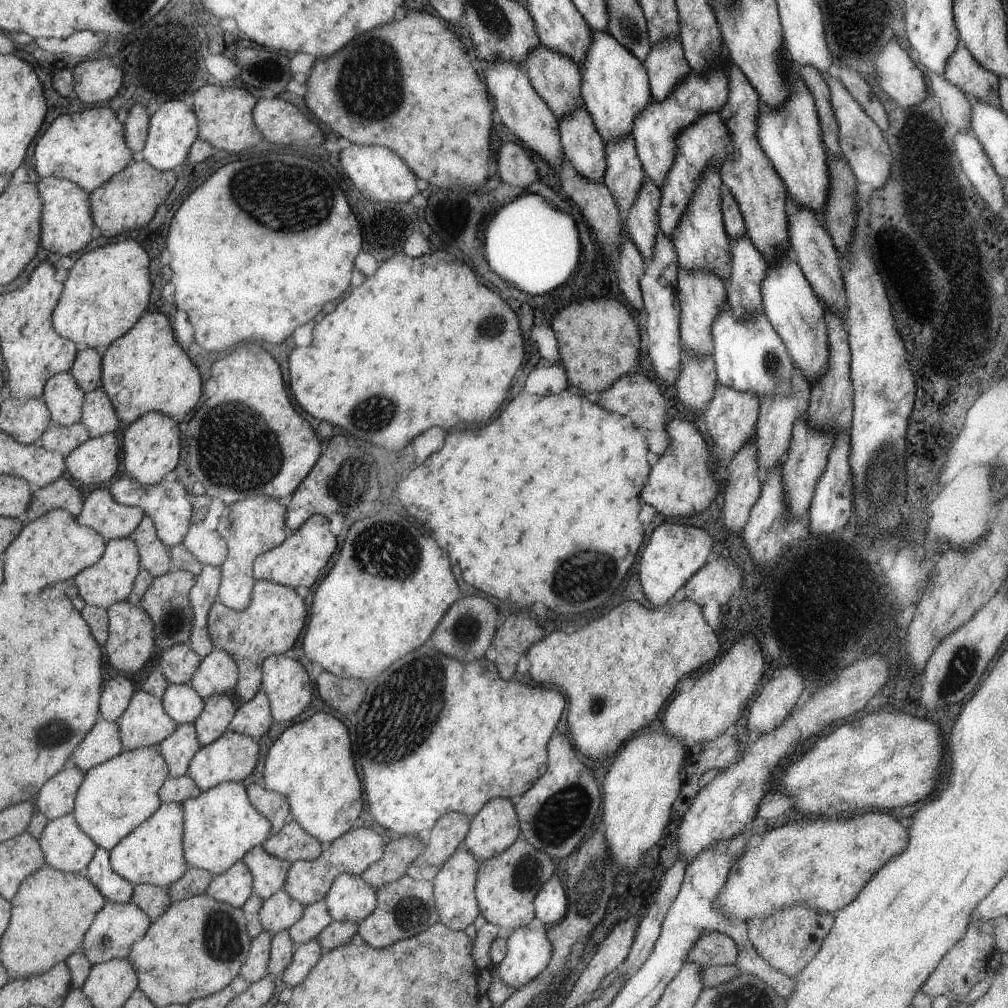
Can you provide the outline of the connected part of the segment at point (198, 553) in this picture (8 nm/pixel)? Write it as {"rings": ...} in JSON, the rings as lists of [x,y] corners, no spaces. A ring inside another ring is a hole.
{"rings":[[[202,522],[191,525],[181,543],[199,560],[202,566],[210,565],[220,568],[225,561],[226,542],[217,534],[216,530],[207,530]]]}

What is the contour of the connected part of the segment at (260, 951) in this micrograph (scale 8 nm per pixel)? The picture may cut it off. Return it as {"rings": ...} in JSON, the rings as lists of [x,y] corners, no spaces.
{"rings":[[[266,931],[259,932],[255,938],[250,940],[250,948],[246,960],[238,973],[247,983],[255,983],[262,977],[269,975],[267,968],[271,940],[272,934]]]}

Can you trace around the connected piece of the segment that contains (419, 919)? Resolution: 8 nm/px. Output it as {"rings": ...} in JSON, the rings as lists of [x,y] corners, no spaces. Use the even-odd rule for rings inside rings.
{"rings":[[[404,875],[394,882],[383,884],[376,890],[375,909],[358,923],[356,933],[364,944],[381,949],[396,941],[424,932],[436,923],[440,923],[440,921],[433,903],[432,882],[413,880],[413,878]]]}

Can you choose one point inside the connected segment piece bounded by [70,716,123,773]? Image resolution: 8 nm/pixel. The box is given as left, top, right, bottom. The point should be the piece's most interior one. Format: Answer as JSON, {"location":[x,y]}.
{"location":[102,742]}

